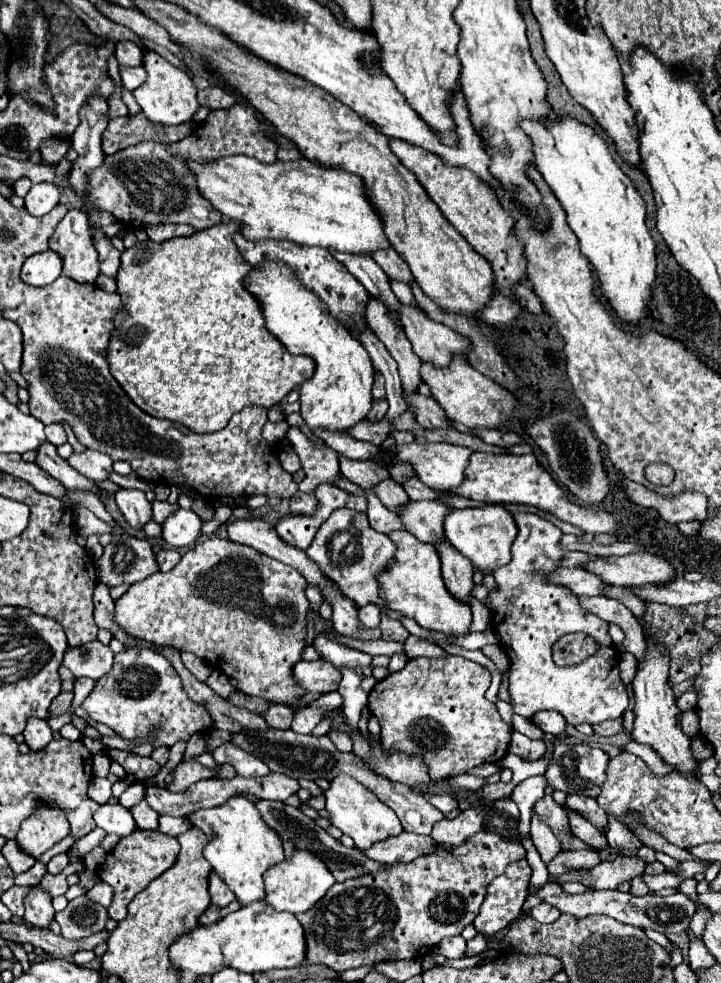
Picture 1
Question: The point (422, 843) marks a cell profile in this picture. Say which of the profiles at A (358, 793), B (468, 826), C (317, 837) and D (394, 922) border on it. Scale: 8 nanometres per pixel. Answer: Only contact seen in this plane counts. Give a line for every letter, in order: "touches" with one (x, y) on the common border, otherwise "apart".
A: touches (383, 840)
B: touches (434, 839)
C: touches (373, 859)
D: touches (415, 858)

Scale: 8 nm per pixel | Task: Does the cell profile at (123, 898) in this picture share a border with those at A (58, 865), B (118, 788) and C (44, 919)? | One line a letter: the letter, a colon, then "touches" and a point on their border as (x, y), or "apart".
A: apart
B: apart
C: apart

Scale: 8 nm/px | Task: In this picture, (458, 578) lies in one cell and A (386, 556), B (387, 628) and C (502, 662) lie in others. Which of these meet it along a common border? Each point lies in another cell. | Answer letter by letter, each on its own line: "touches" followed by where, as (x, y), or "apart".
A: apart
B: apart
C: apart

